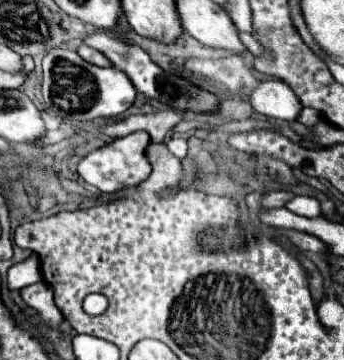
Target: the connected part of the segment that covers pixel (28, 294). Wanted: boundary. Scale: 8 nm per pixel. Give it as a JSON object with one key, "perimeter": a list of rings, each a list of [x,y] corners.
{"perimeter":[[[36,282],[32,286],[26,286],[22,290],[22,298],[26,304],[36,308],[42,320],[48,322],[50,326],[58,326],[58,322],[62,322],[62,314],[54,304],[54,290],[46,282]]]}

